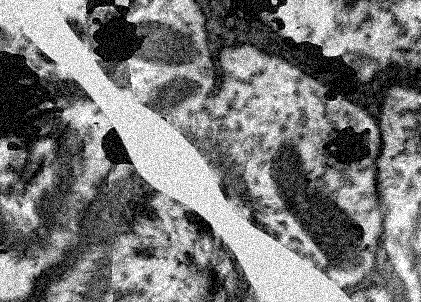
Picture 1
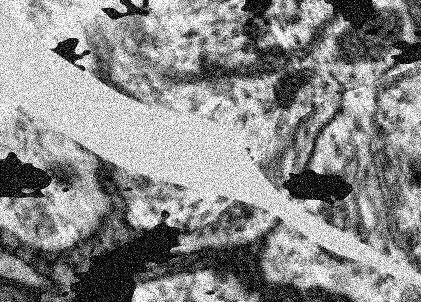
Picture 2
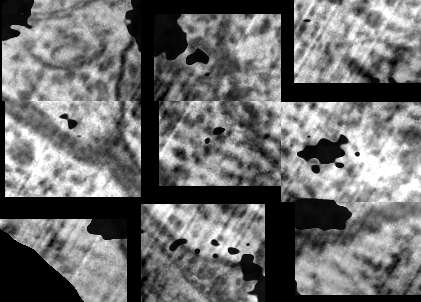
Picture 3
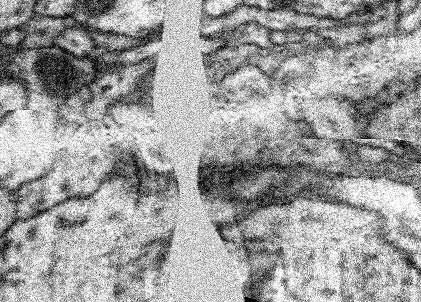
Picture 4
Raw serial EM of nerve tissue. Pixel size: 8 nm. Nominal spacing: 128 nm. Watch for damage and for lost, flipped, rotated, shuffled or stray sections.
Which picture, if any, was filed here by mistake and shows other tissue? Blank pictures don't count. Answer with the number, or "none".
4

